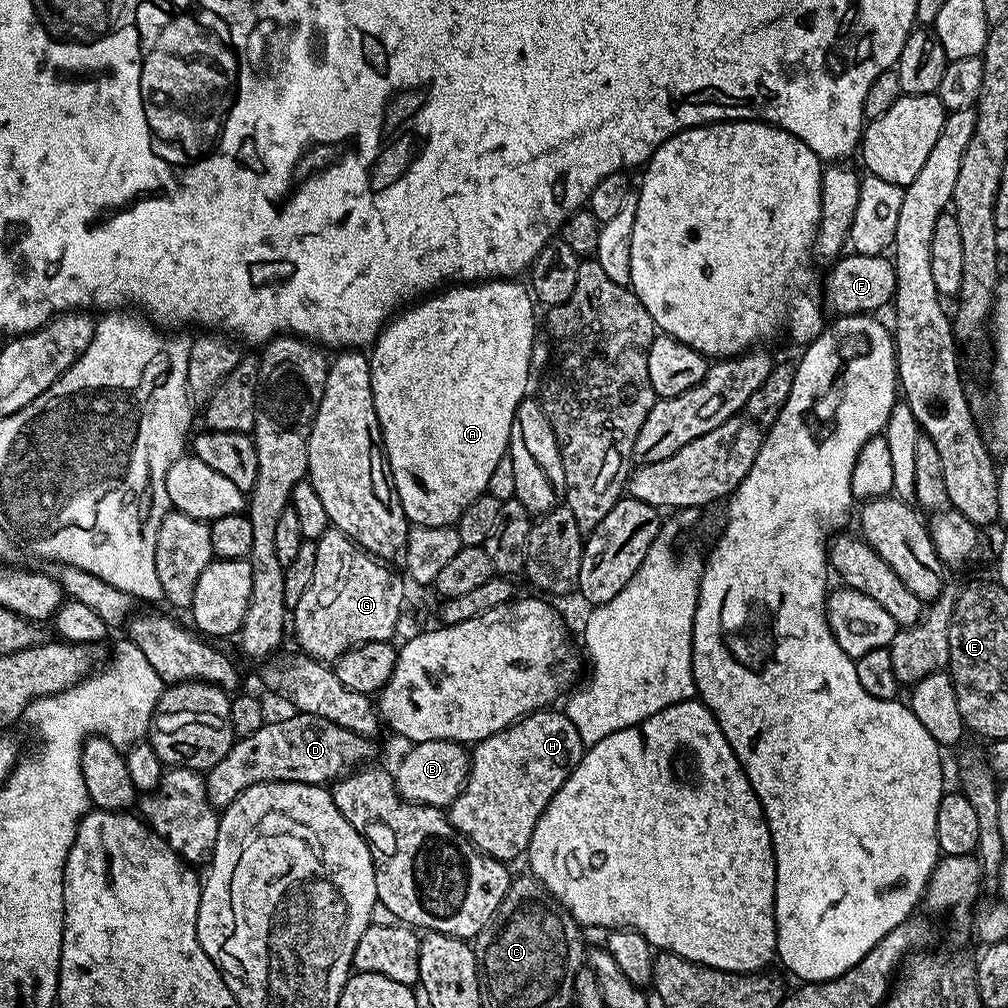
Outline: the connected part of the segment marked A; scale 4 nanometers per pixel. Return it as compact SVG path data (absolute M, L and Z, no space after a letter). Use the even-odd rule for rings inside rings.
M515 279L486 280L474 284L448 286L411 306L405 307L395 318L384 325L383 332L371 345L368 365L370 366L370 386L374 398L374 410L378 414L380 433L384 439L384 453L388 455L388 468L392 471L392 481L398 490L402 510L413 525L446 526L455 525L456 519L464 513L466 506L488 491L490 474L494 474L498 462L508 451L508 439L518 406L525 400L528 388L528 372L533 371L532 348L538 342L536 336L536 308L534 297L527 287Z

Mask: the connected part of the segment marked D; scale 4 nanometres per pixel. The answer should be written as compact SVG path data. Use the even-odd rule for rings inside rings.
M296 712L285 720L265 722L254 734L239 737L232 749L214 767L207 769L204 785L213 808L223 810L250 786L265 782L331 785L341 776L361 767L376 748L371 739L346 730L330 718Z

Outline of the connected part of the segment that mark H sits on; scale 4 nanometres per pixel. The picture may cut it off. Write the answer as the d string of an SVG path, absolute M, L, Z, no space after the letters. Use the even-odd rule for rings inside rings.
M556 710L532 712L509 728L504 728L475 745L470 752L468 781L464 783L458 798L447 809L446 815L453 826L467 836L481 852L495 860L513 862L512 860L519 856L521 859L527 853L534 826L538 826L538 818L542 818L554 794L562 790L566 778L570 778L570 774L584 757L586 745L582 738L578 738L578 730L574 727L574 722L570 722L567 711L552 711Z

